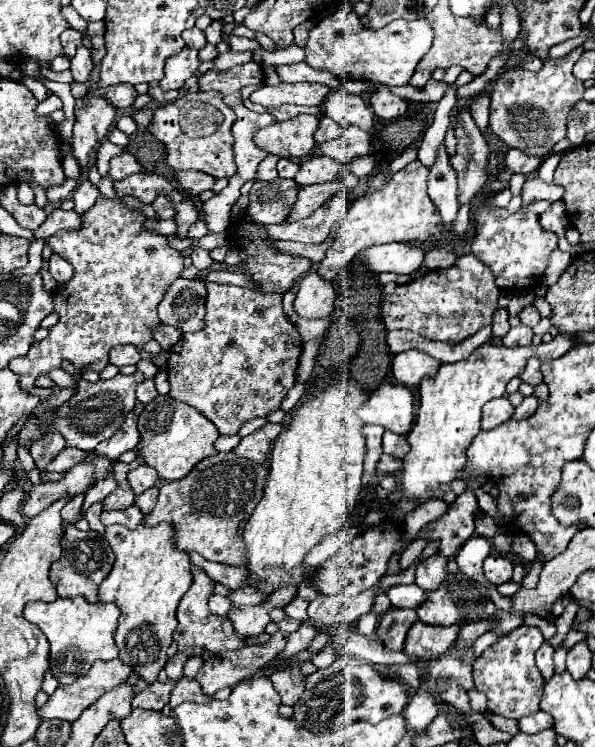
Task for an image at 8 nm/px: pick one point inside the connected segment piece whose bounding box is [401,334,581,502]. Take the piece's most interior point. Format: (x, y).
(449, 417)

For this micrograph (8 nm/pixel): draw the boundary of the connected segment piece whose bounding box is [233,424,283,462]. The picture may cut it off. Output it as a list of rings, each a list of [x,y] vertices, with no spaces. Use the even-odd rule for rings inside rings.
[[[265,424],[257,432],[241,438],[241,442],[233,448],[233,452],[253,462],[265,462],[271,450],[271,444],[275,442],[275,436],[279,436],[281,430],[283,430],[283,424]]]

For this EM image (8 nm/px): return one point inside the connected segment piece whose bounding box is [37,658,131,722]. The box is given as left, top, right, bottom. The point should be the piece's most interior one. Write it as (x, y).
(67, 702)

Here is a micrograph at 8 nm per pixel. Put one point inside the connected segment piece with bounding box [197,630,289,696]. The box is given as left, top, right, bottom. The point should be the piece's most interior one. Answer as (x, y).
(228, 668)

